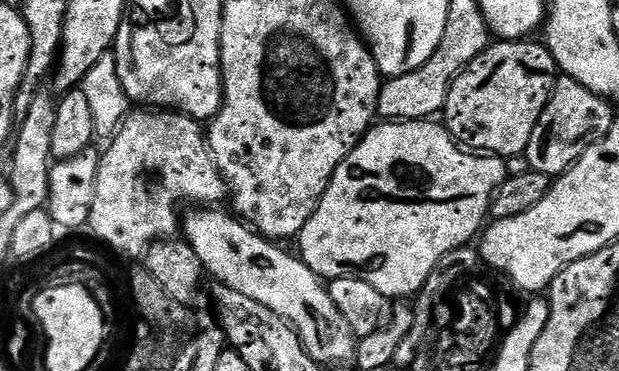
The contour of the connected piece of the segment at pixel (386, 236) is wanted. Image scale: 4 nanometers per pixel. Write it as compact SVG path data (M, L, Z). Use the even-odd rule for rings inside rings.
M427 119L377 123L369 128L354 151L340 163L338 170L332 175L332 181L328 184L324 197L320 199L318 210L314 210L314 214L306 222L306 226L298 237L298 243L300 243L298 255L306 266L310 266L313 274L328 282L347 276L365 280L370 282L370 286L374 286L374 290L378 290L378 294L389 298L412 296L420 287L423 289L427 285L428 279L432 277L432 271L440 267L440 260L446 254L450 254L455 248L463 248L469 242L477 239L478 233L485 227L486 221L489 219L493 194L509 177L508 161L502 156L477 154L475 151L465 150L456 143L456 139L448 133L447 127L443 123L432 123L436 122Z

